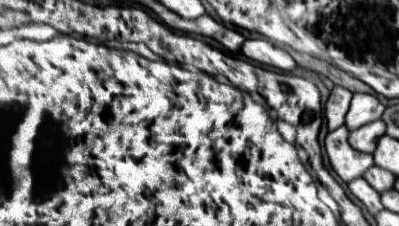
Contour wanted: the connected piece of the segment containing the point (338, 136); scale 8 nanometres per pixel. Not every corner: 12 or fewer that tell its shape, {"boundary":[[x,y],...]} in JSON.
{"boundary":[[350,129],[330,131],[324,149],[344,183],[376,165],[348,143]]}

